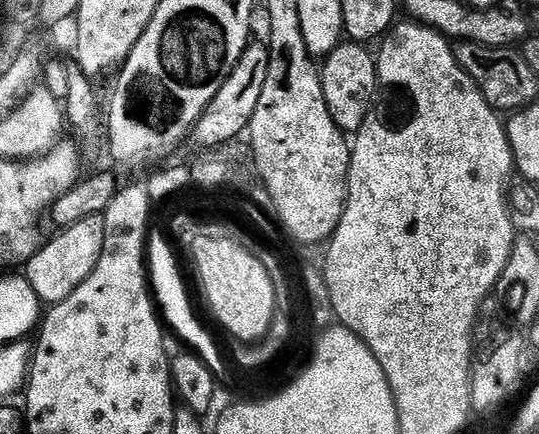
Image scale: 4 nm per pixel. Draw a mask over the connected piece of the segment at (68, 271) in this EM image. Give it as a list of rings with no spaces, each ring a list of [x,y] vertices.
[[[103,215],[85,216],[54,232],[56,234],[40,244],[25,263],[27,283],[43,304],[65,300],[65,296],[69,296],[69,292],[89,276],[89,272],[93,272],[93,264],[97,264],[97,256],[101,256],[101,240],[105,240]]]

